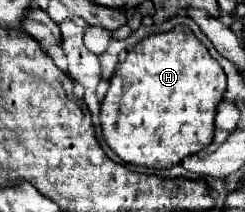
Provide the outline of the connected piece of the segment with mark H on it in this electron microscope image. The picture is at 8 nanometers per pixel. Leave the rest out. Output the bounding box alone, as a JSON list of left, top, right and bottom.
[100,26,226,168]

